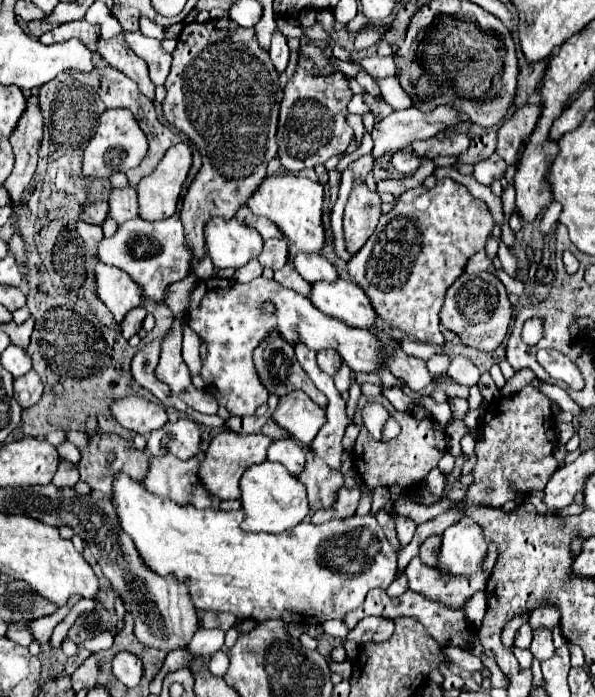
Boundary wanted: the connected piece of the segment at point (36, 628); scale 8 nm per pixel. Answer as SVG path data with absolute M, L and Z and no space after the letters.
M73 595L65 606L58 608L58 611L55 611L51 615L29 621L26 623L26 628L31 632L37 642L40 644L48 643L57 624L69 614L72 607L81 599L81 596Z

